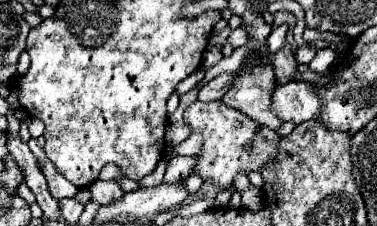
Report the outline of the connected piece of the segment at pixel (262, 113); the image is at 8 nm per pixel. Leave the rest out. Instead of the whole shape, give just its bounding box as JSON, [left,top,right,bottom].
[222,53,282,129]

